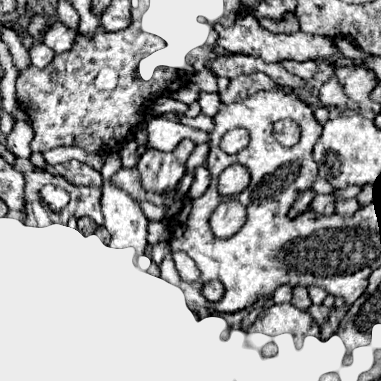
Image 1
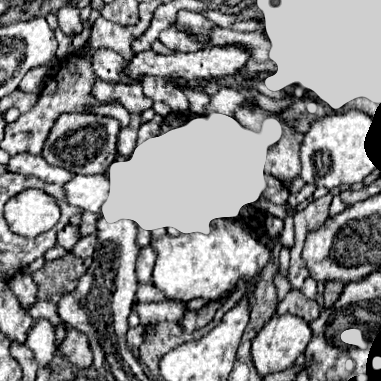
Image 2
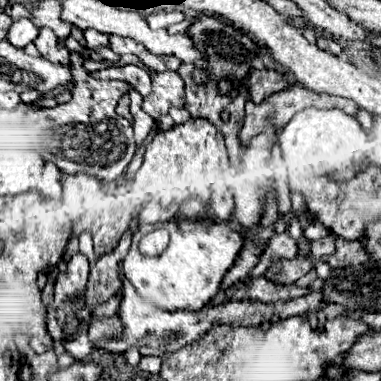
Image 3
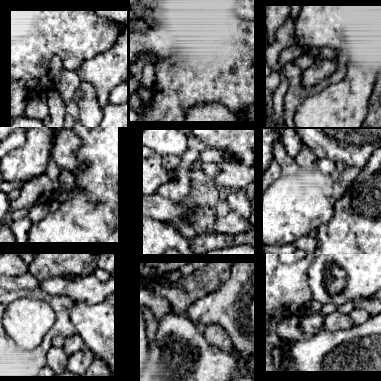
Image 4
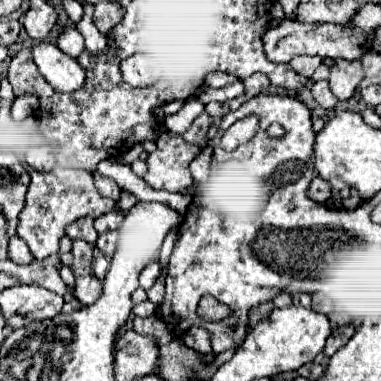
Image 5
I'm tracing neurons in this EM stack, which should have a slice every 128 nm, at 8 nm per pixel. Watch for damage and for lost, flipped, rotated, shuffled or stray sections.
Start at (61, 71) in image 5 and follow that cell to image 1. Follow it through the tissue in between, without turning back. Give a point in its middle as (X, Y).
(42, 57)

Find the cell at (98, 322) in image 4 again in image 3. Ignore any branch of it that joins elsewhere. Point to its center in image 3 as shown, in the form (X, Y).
(10, 171)

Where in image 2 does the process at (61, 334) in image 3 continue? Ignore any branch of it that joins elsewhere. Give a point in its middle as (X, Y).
(84, 249)

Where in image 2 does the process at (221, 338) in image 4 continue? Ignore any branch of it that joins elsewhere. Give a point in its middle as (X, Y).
(76, 350)

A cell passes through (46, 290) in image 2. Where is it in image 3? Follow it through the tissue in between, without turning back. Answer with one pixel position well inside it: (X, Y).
(106, 277)

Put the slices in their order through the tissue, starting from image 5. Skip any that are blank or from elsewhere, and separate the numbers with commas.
5, 1, 4, 2, 3

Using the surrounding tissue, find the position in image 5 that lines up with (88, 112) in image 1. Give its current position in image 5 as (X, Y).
(88, 109)

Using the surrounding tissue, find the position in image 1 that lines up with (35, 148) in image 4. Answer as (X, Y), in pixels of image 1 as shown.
(174, 158)

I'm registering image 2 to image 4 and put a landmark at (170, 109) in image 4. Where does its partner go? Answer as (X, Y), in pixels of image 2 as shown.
(43, 126)

